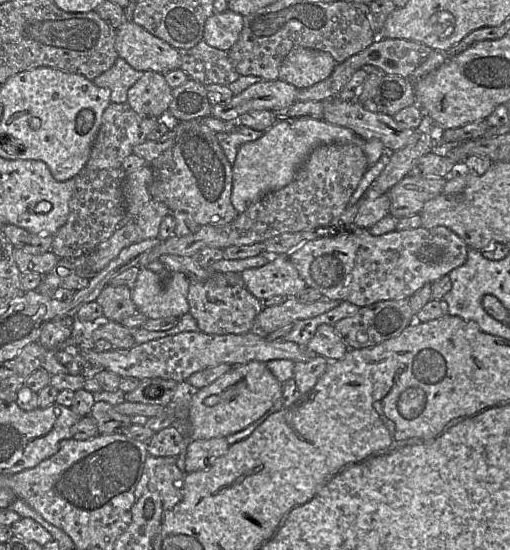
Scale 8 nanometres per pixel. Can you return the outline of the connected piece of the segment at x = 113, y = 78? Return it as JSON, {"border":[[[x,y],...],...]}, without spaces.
{"border":[[[118,57],[111,68],[92,81],[96,86],[110,90],[111,103],[125,103],[128,90],[143,74],[144,72],[133,69],[124,59]]]}

